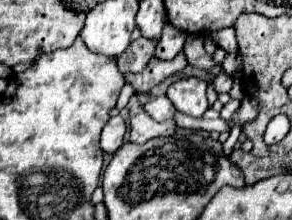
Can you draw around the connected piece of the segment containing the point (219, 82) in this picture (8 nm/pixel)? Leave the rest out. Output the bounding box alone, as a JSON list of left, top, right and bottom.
[213,72,233,92]

